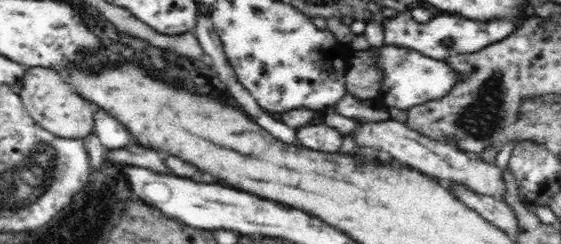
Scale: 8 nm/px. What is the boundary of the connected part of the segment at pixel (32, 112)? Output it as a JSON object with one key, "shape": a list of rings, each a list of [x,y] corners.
{"shape":[[[29,67],[20,81],[18,94],[28,115],[46,131],[68,139],[85,138],[93,133],[94,113],[100,107],[76,95],[76,91],[68,87],[64,77],[60,77],[56,71],[46,67]]]}

